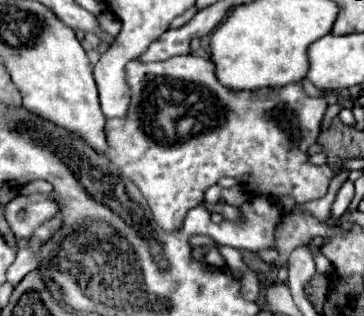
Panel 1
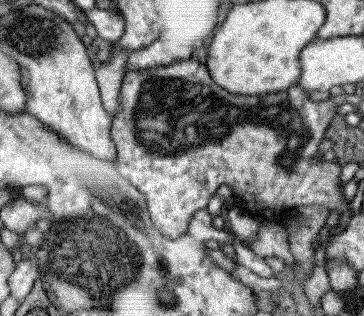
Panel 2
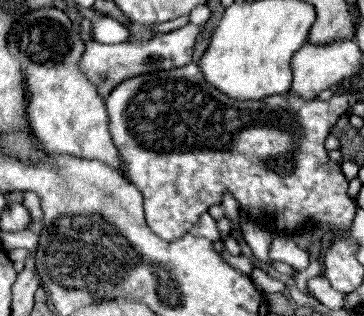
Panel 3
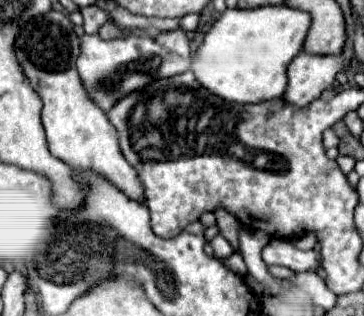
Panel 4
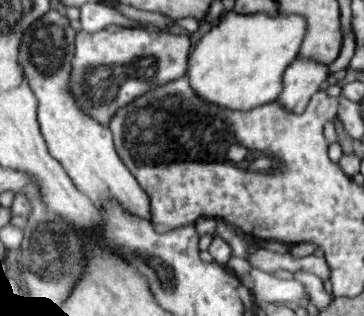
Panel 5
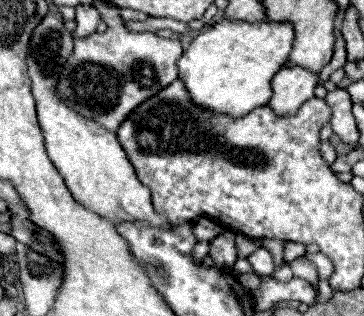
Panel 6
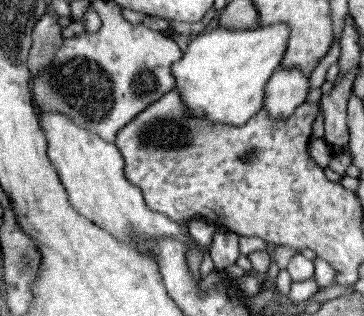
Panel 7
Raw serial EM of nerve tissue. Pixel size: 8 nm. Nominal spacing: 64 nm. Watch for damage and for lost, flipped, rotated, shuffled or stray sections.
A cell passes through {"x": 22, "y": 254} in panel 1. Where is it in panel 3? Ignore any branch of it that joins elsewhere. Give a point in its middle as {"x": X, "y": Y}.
{"x": 27, "y": 283}

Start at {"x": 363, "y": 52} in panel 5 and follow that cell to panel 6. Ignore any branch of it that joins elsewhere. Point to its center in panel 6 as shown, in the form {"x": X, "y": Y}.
{"x": 356, "y": 71}

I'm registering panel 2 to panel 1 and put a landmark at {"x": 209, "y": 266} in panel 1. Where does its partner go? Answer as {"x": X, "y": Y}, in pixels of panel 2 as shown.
{"x": 211, "y": 267}

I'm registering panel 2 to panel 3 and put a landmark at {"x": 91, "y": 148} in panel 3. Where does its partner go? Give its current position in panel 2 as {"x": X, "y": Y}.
{"x": 97, "y": 154}

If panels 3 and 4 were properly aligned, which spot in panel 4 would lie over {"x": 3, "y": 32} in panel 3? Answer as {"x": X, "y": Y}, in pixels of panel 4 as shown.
{"x": 1, "y": 33}

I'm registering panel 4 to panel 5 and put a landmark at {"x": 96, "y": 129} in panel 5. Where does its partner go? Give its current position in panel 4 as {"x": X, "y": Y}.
{"x": 101, "y": 126}

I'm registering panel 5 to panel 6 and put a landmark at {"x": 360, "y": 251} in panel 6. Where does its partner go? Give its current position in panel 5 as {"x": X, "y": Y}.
{"x": 363, "y": 256}

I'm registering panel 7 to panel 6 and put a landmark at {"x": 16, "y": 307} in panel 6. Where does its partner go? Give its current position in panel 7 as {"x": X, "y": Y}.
{"x": 4, "y": 306}

